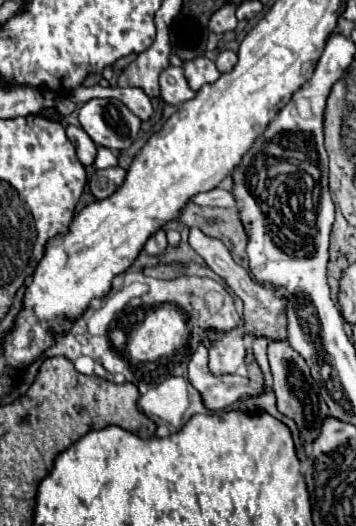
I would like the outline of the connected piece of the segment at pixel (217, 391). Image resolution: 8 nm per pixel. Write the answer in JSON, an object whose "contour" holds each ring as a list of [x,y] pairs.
{"contour":[[[199,341],[199,347],[189,361],[189,381],[201,393],[203,405],[209,411],[221,411],[241,397],[253,397],[263,393],[255,391],[249,379],[243,375],[213,375],[209,371],[209,349],[203,345],[203,341]]]}

